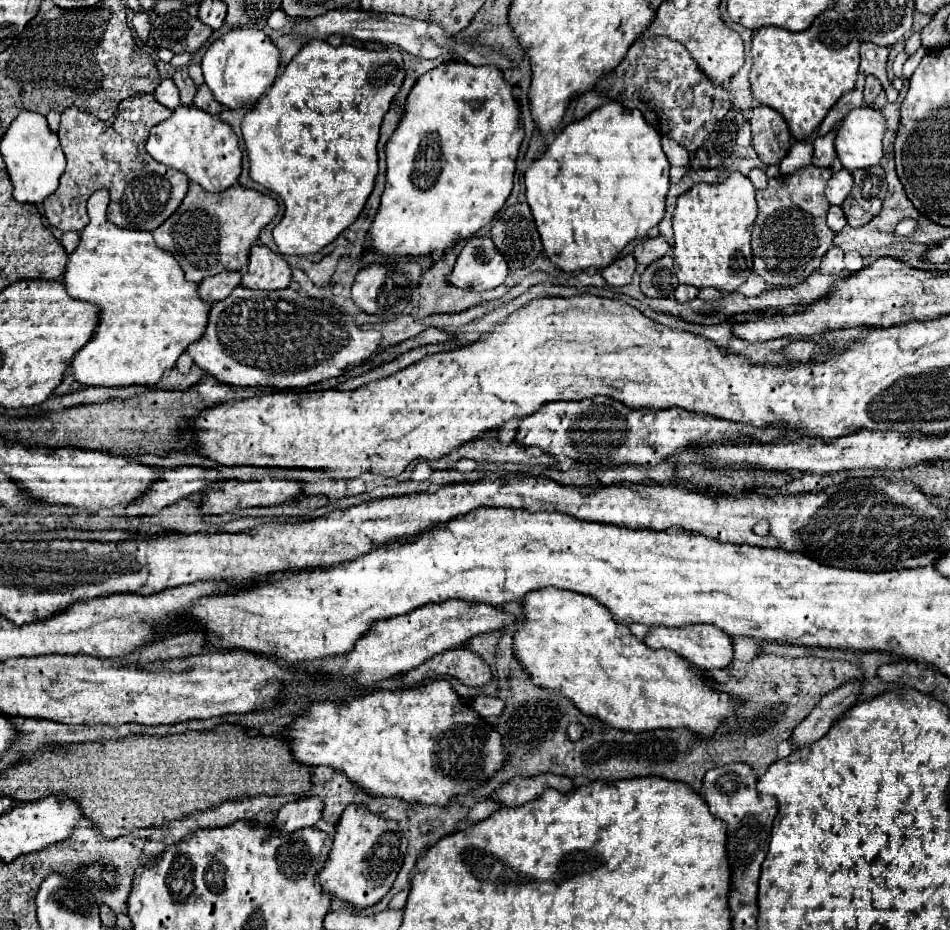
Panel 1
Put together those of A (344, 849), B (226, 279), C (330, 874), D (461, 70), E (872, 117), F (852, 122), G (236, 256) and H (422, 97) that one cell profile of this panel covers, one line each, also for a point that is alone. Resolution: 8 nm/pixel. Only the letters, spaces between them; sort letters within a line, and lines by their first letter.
A C
B
D H
E F
G

